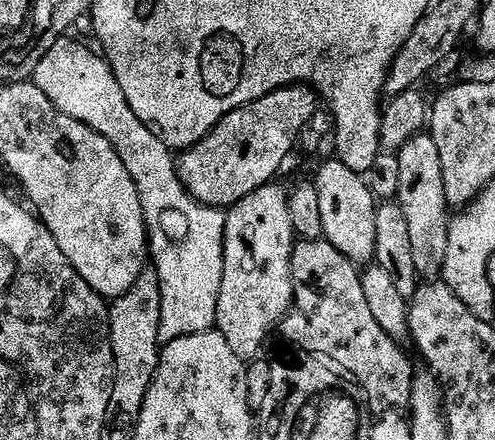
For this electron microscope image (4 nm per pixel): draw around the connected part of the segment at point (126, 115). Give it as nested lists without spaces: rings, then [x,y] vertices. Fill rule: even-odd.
[[[59,37],[43,50],[32,81],[42,90],[44,97],[52,101],[57,111],[88,125],[88,129],[100,133],[100,137],[113,145],[120,161],[124,161],[124,169],[128,169],[136,185],[136,193],[140,193],[148,228],[148,251],[152,256],[153,270],[160,277],[159,344],[165,345],[180,337],[209,331],[215,326],[218,317],[218,298],[224,269],[222,242],[226,232],[227,212],[216,207],[206,207],[188,194],[178,176],[175,152],[166,147],[160,137],[150,132],[148,125],[144,125],[136,113],[132,113],[132,105],[128,105],[128,97],[124,97],[124,89],[120,89],[120,81],[116,81],[110,64],[95,48],[94,52],[92,48],[70,38]]]

